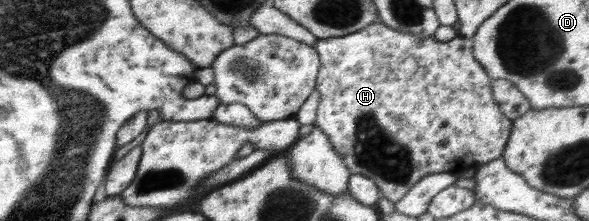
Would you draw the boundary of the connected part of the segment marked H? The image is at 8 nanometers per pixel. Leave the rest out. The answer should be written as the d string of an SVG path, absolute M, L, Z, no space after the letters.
M377 21L343 37L318 39L314 43L315 51L318 51L320 67L316 82L316 91L319 93L320 101L316 111L316 119L313 125L317 126L323 134L329 136L335 153L340 155L345 165L352 174L359 174L372 179L378 191L385 194L385 199L397 204L407 192L414 187L420 179L427 175L439 172L451 172L459 175L471 168L476 168L484 163L489 163L498 157L502 157L503 150L509 141L513 120L508 119L500 110L499 104L495 103L491 93L492 79L485 72L479 61L473 56L472 38L457 35L450 41L441 42L434 38L423 38L420 40L416 35L395 31L387 27L383 22Z

